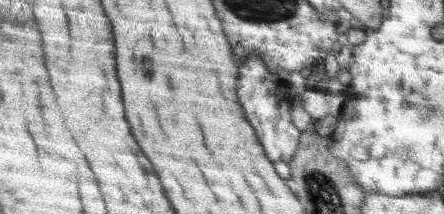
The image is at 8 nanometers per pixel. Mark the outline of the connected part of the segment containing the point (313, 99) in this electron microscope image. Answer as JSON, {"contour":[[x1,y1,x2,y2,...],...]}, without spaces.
{"contour":[[310,88,298,97,297,102,303,105,313,120,317,121,328,116,338,119,345,109,347,98,346,91,337,95,323,95,316,88]]}

